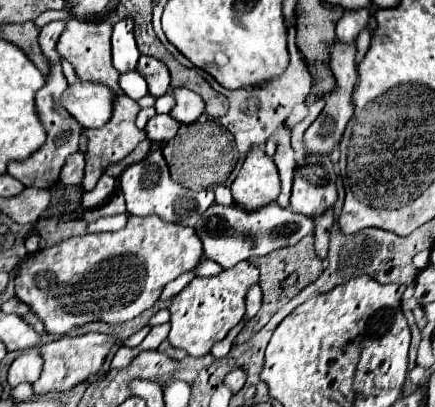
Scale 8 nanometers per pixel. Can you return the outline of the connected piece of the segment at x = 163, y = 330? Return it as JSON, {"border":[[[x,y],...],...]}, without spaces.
{"border":[[[170,324],[154,326],[154,328],[148,332],[148,336],[142,340],[142,344],[140,344],[142,350],[154,350],[154,348],[158,348],[158,346],[166,340],[168,332],[170,332]]]}

